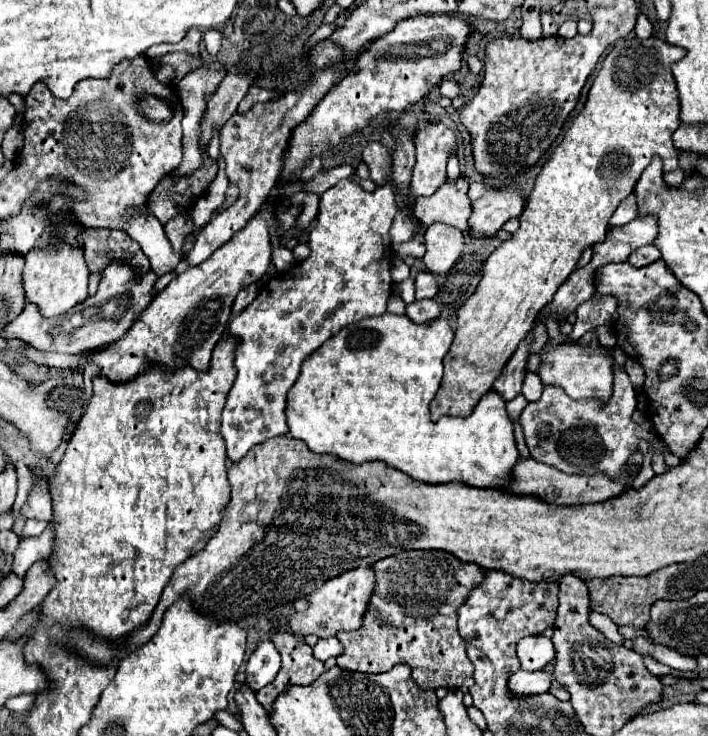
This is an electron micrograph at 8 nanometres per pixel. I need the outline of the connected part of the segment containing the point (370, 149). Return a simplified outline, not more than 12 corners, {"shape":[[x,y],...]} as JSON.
{"shape":[[378,141],[366,145],[370,179],[382,183],[392,173],[392,157]]}

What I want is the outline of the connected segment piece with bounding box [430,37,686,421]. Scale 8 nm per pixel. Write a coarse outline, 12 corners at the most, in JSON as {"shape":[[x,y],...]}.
{"shape":[[610,49],[458,309],[430,405],[468,417],[604,241],[678,169],[686,49]]}

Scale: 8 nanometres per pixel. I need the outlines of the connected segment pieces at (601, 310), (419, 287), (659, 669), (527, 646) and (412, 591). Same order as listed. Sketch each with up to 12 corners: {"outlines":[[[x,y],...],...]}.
{"outlines":[[[590,299],[576,311],[570,339],[614,321],[616,301]],[[430,271],[416,275],[416,299],[436,295],[436,279]],[[642,655],[644,665],[658,677],[670,673],[670,667],[652,655]],[[524,637],[518,659],[524,671],[542,671],[554,661],[554,643]],[[446,551],[372,565],[338,665],[474,685],[458,609],[486,571]]]}

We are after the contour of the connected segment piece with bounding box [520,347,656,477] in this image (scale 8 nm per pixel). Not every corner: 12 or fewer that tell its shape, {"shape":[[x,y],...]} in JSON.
{"shape":[[614,365],[606,405],[546,385],[520,413],[530,455],[564,473],[616,477],[656,437]]}

